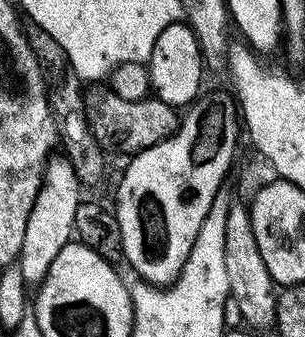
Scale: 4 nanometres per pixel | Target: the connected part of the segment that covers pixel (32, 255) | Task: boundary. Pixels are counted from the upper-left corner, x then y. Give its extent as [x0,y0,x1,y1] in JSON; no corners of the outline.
[17,157,81,285]

